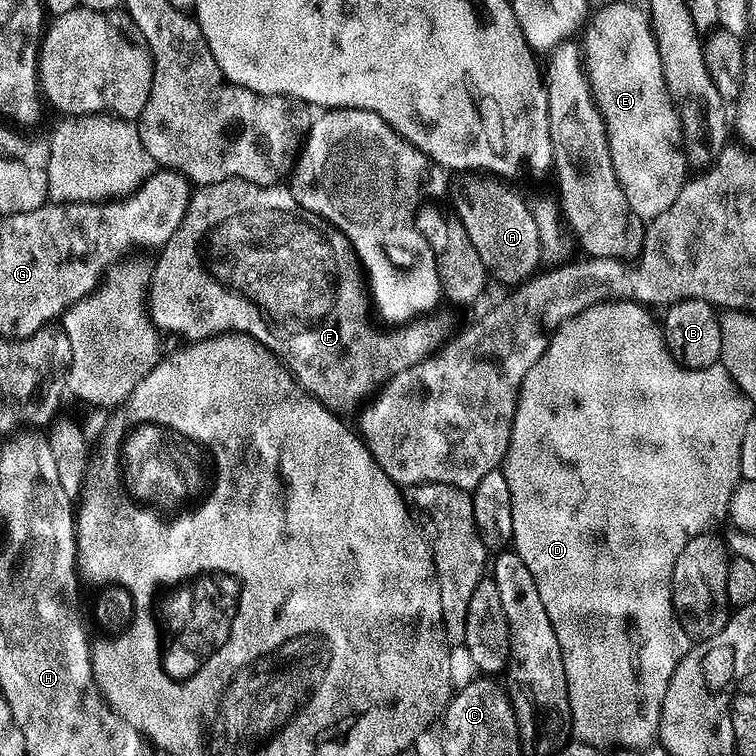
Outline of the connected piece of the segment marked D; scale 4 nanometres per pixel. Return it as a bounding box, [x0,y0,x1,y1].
[502,300,754,750]

